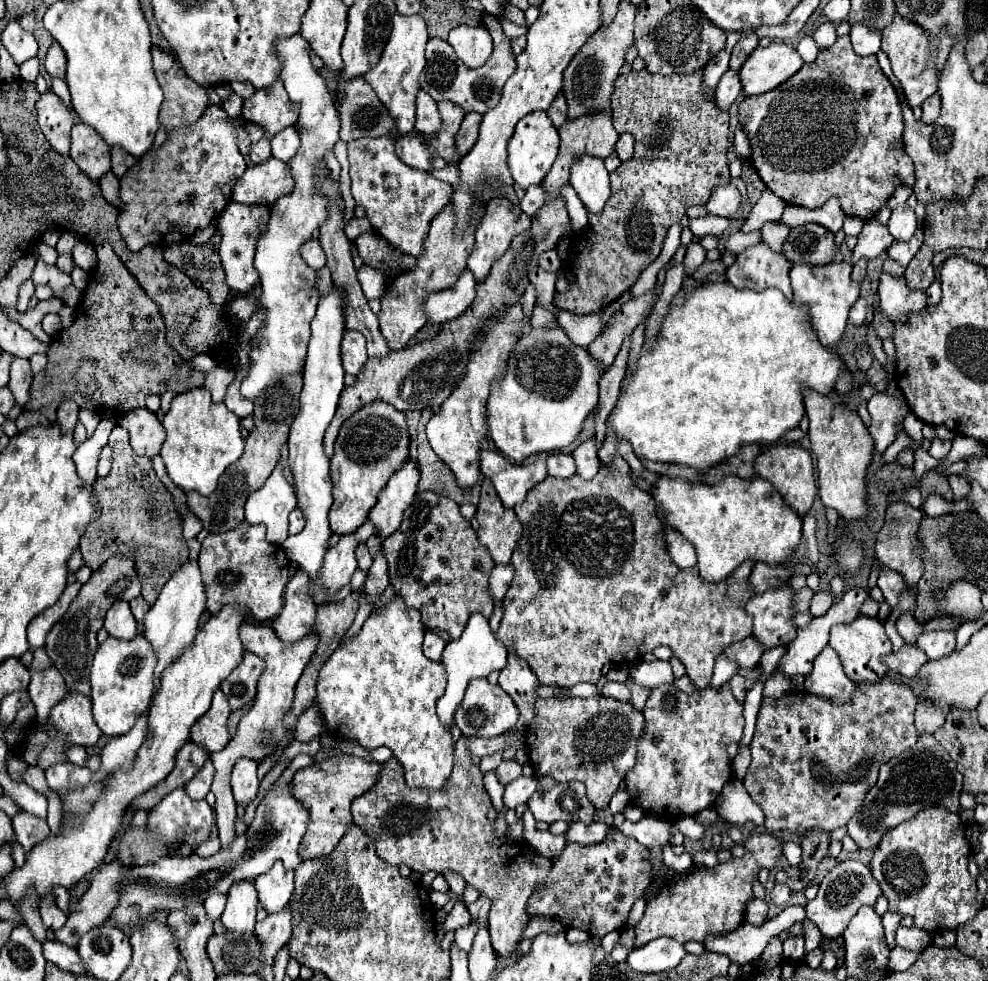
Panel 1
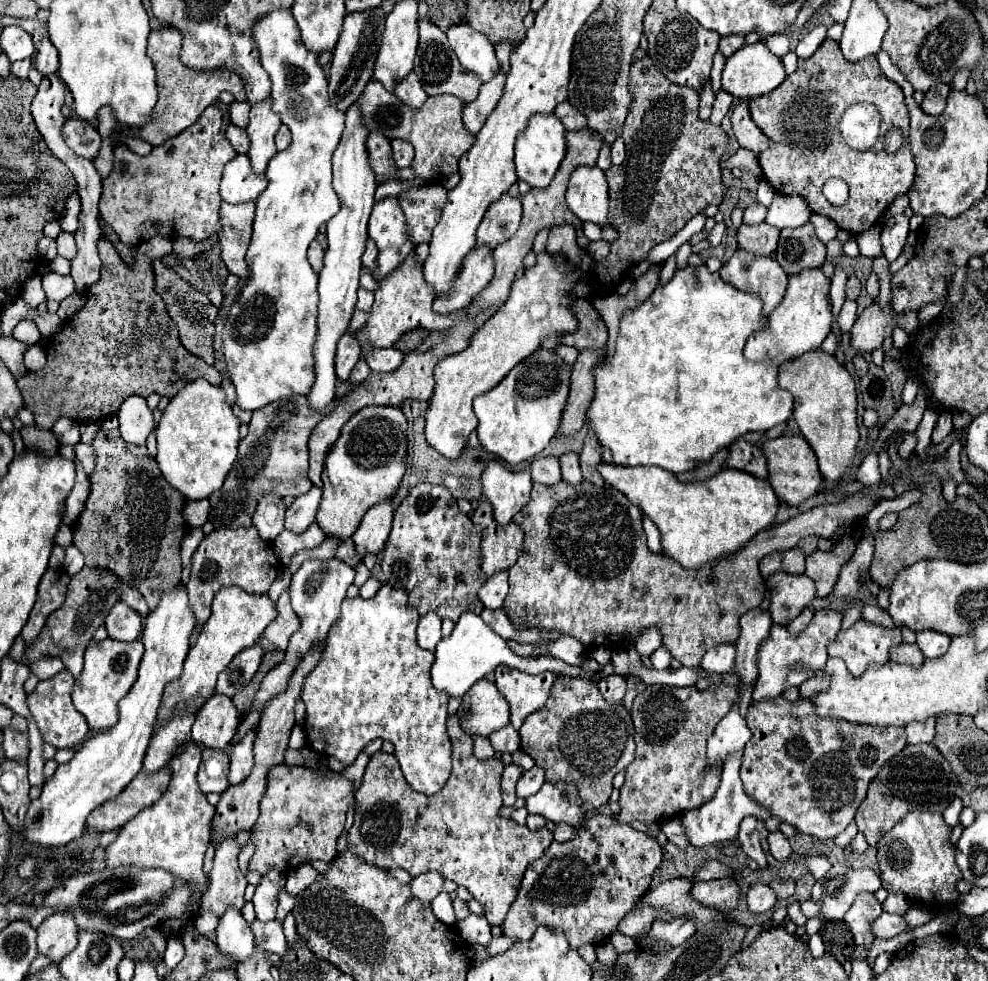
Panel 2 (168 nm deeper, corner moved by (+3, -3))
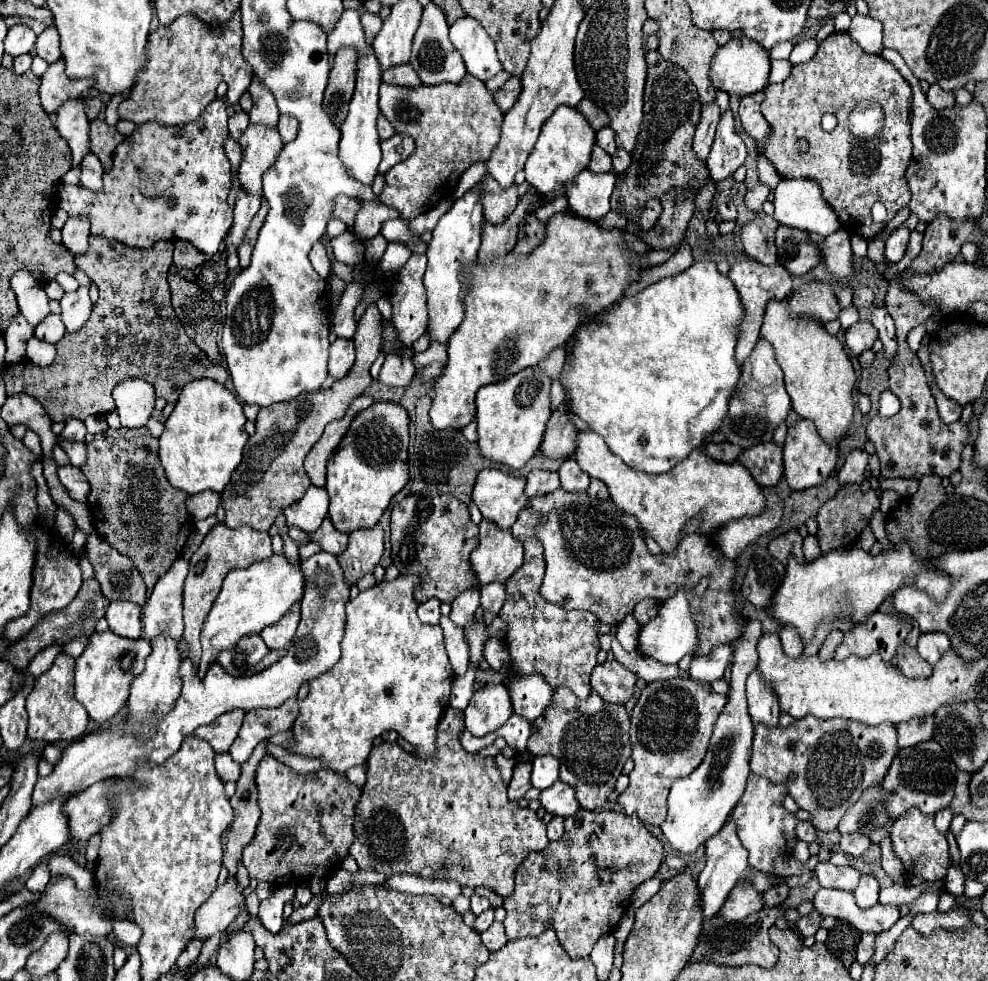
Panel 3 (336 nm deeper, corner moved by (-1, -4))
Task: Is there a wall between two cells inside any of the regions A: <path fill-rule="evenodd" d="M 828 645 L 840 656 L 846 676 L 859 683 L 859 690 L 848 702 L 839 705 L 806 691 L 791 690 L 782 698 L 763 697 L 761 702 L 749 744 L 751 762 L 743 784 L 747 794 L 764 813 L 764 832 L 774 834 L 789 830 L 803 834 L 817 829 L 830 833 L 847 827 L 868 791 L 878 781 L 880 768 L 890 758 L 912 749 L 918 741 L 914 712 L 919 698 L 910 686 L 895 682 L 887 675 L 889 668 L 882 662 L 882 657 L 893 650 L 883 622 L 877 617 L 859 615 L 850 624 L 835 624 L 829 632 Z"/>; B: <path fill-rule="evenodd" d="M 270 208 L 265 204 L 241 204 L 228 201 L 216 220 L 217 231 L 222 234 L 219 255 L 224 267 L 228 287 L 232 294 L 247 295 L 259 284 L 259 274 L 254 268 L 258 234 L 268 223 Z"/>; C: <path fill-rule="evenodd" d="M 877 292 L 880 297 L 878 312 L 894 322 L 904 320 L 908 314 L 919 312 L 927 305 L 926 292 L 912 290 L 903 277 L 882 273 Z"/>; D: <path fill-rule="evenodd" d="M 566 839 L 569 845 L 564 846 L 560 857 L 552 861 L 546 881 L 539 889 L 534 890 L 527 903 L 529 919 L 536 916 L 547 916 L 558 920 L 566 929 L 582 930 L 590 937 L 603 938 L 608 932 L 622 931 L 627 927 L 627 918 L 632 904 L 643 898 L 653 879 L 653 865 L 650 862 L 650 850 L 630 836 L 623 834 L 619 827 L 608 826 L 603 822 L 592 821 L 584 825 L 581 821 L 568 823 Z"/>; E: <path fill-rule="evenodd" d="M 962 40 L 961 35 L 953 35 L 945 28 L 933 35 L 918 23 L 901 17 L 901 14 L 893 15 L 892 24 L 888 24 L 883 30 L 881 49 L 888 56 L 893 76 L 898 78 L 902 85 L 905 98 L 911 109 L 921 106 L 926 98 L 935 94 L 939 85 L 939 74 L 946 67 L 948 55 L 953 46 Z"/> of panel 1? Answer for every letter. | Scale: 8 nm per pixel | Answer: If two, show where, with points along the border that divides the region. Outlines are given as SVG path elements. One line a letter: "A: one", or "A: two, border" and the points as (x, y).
A: two, border (887, 676), (876, 681), (862, 681), (859, 683)
B: one
C: one
D: two, border (608, 826), (605, 840), (588, 844), (569, 843)
E: one

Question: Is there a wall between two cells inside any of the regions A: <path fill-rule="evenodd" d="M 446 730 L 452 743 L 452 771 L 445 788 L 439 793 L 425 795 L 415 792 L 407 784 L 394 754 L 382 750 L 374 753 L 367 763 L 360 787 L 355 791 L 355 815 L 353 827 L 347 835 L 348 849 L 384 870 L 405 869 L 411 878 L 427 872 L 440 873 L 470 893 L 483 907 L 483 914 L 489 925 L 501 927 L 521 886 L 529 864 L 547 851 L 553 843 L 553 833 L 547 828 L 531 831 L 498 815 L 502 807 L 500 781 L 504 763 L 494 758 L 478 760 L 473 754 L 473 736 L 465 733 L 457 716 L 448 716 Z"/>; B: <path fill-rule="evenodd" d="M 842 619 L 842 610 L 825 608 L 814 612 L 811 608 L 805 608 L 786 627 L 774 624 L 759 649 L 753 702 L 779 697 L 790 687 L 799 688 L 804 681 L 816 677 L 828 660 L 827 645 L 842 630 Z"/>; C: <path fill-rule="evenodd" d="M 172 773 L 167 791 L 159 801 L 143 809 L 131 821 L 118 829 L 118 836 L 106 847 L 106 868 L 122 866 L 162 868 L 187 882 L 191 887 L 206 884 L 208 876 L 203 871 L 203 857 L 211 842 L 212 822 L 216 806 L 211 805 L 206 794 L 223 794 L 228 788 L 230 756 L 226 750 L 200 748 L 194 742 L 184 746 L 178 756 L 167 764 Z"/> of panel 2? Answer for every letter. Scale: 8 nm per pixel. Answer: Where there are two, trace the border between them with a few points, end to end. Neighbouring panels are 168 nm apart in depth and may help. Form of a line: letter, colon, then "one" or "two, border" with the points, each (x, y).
A: one
B: two, border (814, 612), (807, 624), (798, 632), (793, 633), (784, 627)
C: two, border (202, 748), (201, 760), (196, 773), (196, 782), (197, 787), (205, 794)

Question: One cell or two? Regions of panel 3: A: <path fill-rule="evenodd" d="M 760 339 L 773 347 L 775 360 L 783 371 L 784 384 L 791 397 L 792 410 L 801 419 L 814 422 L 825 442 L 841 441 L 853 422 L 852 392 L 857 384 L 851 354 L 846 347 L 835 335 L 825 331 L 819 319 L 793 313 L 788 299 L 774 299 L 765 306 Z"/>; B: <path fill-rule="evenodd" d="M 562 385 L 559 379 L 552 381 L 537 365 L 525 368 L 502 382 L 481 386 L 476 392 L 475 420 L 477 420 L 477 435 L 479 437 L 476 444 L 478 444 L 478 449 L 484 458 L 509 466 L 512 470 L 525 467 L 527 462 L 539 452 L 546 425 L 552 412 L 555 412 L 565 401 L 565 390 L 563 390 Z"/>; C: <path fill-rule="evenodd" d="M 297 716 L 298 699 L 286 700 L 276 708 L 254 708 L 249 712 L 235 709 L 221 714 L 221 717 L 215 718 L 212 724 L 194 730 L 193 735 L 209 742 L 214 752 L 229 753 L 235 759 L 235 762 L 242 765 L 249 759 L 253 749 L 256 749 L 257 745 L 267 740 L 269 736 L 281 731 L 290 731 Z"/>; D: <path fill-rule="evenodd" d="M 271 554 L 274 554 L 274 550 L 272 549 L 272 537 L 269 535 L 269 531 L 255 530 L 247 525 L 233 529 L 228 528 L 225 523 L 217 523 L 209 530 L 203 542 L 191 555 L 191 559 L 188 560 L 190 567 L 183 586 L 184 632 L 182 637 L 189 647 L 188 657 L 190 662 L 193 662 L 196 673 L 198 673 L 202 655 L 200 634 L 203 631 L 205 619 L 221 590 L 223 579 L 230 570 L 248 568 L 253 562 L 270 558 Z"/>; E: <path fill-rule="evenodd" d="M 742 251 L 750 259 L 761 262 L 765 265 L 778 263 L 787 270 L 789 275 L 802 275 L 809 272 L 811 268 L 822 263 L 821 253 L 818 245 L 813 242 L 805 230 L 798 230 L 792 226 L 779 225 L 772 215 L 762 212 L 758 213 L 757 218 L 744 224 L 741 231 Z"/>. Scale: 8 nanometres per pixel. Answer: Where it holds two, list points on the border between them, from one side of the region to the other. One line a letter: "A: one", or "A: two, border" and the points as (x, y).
A: one
B: two, border (552, 381), (548, 393), (550, 409), (552, 411)
C: two, border (245, 712), (238, 729), (238, 734), (230, 744), (229, 752)
D: one
E: two, border (780, 225), (774, 231), (777, 262)

